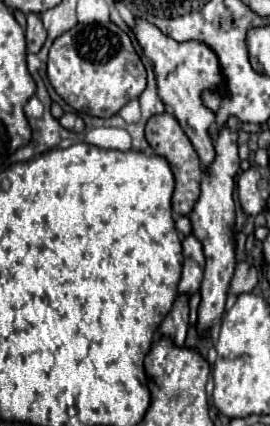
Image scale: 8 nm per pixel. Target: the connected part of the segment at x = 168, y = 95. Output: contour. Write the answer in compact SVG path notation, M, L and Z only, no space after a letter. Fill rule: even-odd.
M135 19L133 33L135 33L137 43L143 49L143 55L153 63L161 101L165 103L167 111L179 121L185 135L191 139L195 151L199 153L199 159L201 159L203 167L207 167L215 157L213 141L207 133L209 127L213 125L215 117L201 103L201 91L207 89L207 87L221 85L221 71L219 71L219 61L217 61L215 53L205 43L199 43L199 41L177 43L171 37L163 35L155 25L151 25L145 19Z

